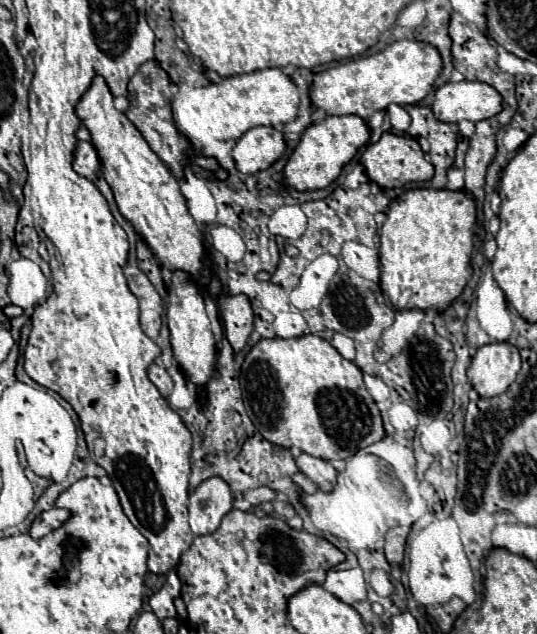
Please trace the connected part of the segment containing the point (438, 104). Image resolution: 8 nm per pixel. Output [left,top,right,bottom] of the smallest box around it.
[431,81,501,123]

